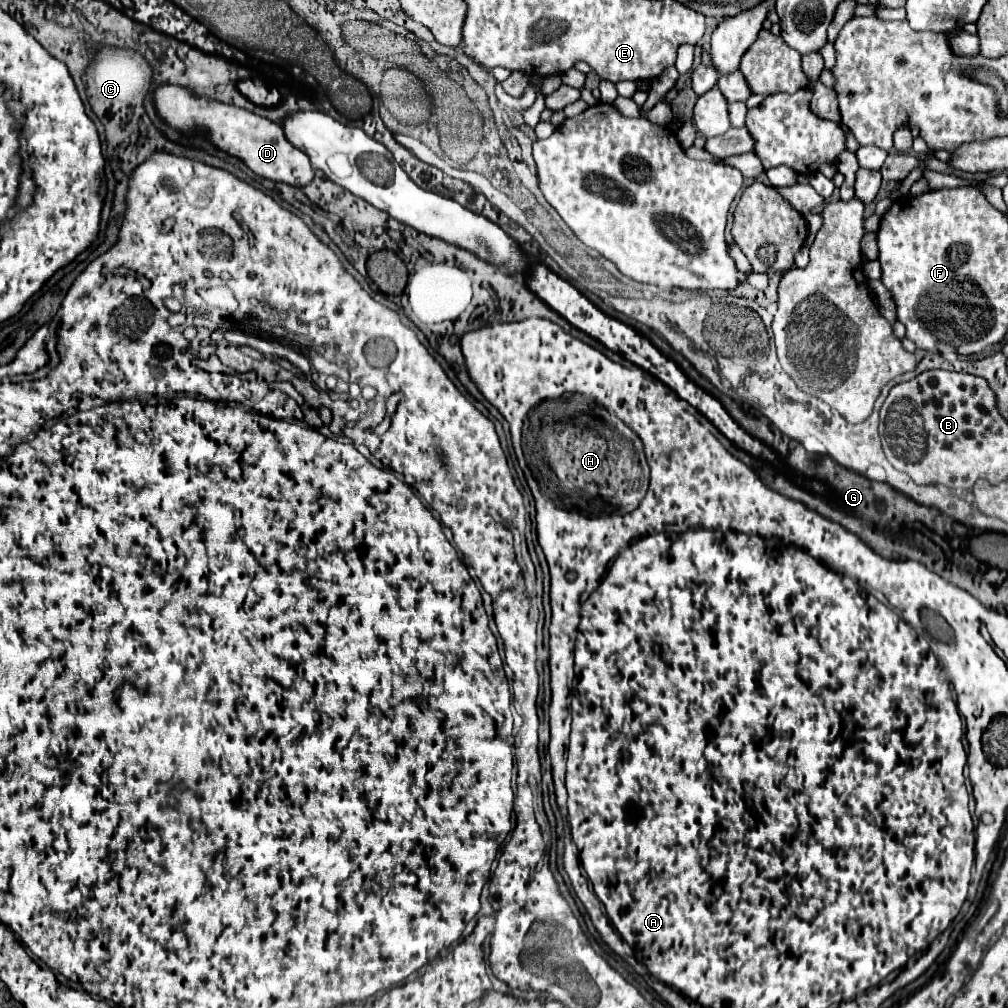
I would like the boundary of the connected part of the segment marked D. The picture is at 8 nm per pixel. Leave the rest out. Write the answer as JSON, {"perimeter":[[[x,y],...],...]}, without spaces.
{"perimeter":[[[162,86],[156,88],[154,94],[158,114],[176,130],[192,132],[196,126],[202,126],[208,130],[210,140],[220,148],[226,150],[232,156],[238,156],[246,162],[246,166],[256,172],[262,178],[284,182],[296,188],[304,188],[314,180],[314,166],[310,164],[310,158],[306,152],[298,150],[284,134],[284,128],[268,118],[262,118],[258,114],[252,114],[248,110],[222,104],[216,100],[196,98],[188,90],[180,86]]]}

